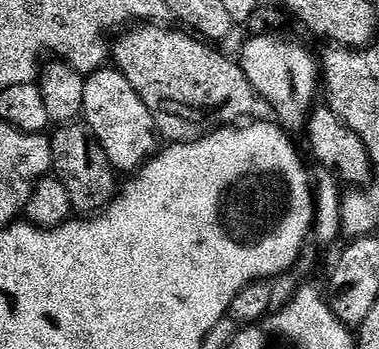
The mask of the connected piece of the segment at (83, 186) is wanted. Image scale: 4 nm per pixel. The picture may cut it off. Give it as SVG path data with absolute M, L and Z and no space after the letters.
M82 121L60 125L56 130L59 131L50 135L53 170L59 182L65 184L65 192L69 192L72 211L79 216L94 216L106 210L117 193L117 171L111 166L109 156L105 156L101 144Z

